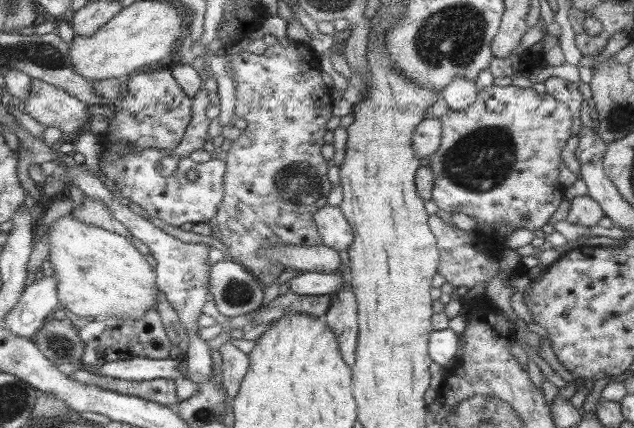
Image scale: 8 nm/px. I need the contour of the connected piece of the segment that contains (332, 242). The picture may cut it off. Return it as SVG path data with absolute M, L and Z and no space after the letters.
M325 205L315 212L317 233L323 238L323 246L347 250L353 243L354 234L339 207Z

